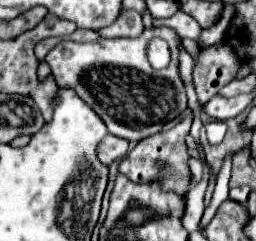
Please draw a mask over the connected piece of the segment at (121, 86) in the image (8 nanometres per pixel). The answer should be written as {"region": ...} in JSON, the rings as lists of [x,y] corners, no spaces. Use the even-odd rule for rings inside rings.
{"region":[[[158,27],[158,29],[144,29],[142,35],[138,35],[136,39],[102,39],[100,37],[98,41],[92,41],[92,43],[76,43],[76,41],[64,39],[56,47],[50,49],[50,53],[46,55],[46,63],[52,67],[56,85],[60,89],[68,87],[68,89],[76,91],[76,95],[80,95],[80,99],[84,99],[84,103],[88,103],[88,107],[92,107],[92,111],[96,111],[96,115],[100,115],[100,119],[108,127],[108,133],[122,137],[130,143],[138,143],[140,139],[160,133],[168,121],[176,119],[188,107],[186,91],[184,91],[184,85],[178,75],[178,47],[176,47],[174,37],[176,37],[174,29]],[[152,37],[166,39],[166,43],[170,47],[170,55],[172,55],[172,61],[168,63],[168,67],[164,67],[160,71],[152,69],[146,59],[146,45]]]}

